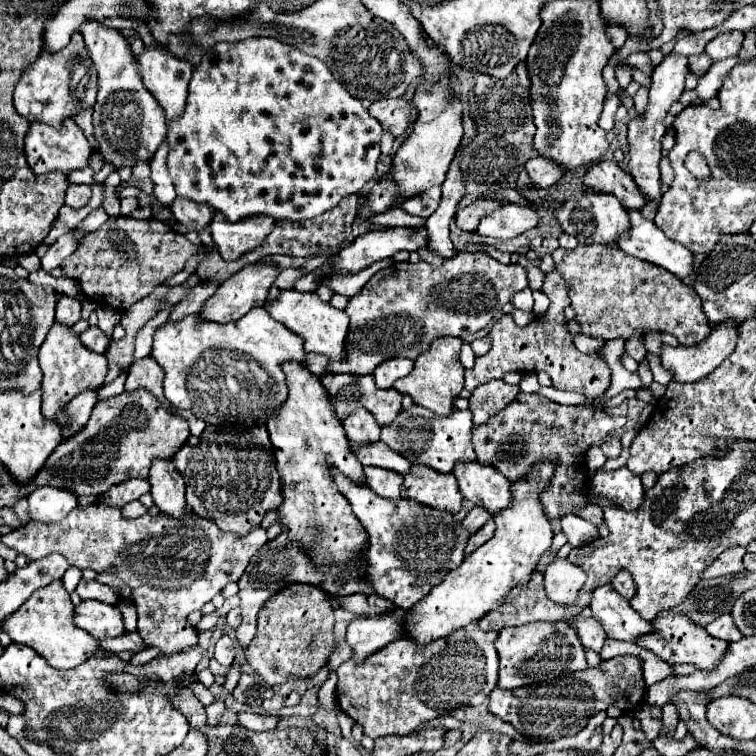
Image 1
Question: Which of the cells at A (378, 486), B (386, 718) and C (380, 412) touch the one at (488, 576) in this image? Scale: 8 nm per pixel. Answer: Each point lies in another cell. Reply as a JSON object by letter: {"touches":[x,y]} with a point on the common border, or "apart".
{"A":"apart","B":{"touches":[438,637]},"C":"apart"}

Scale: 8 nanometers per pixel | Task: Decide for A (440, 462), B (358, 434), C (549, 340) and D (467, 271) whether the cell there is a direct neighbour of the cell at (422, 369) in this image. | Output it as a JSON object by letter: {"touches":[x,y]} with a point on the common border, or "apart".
{"A":{"touches":[431,409]},"B":"apart","C":{"touches":[463,378]},"D":{"touches":[439,337]}}

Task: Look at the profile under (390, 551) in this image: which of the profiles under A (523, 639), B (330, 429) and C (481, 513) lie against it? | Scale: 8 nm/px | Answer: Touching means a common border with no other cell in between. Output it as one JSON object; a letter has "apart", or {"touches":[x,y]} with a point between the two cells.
{"A":"apart","B":{"touches":[347,498]},"C":{"touches":[466,527]}}

